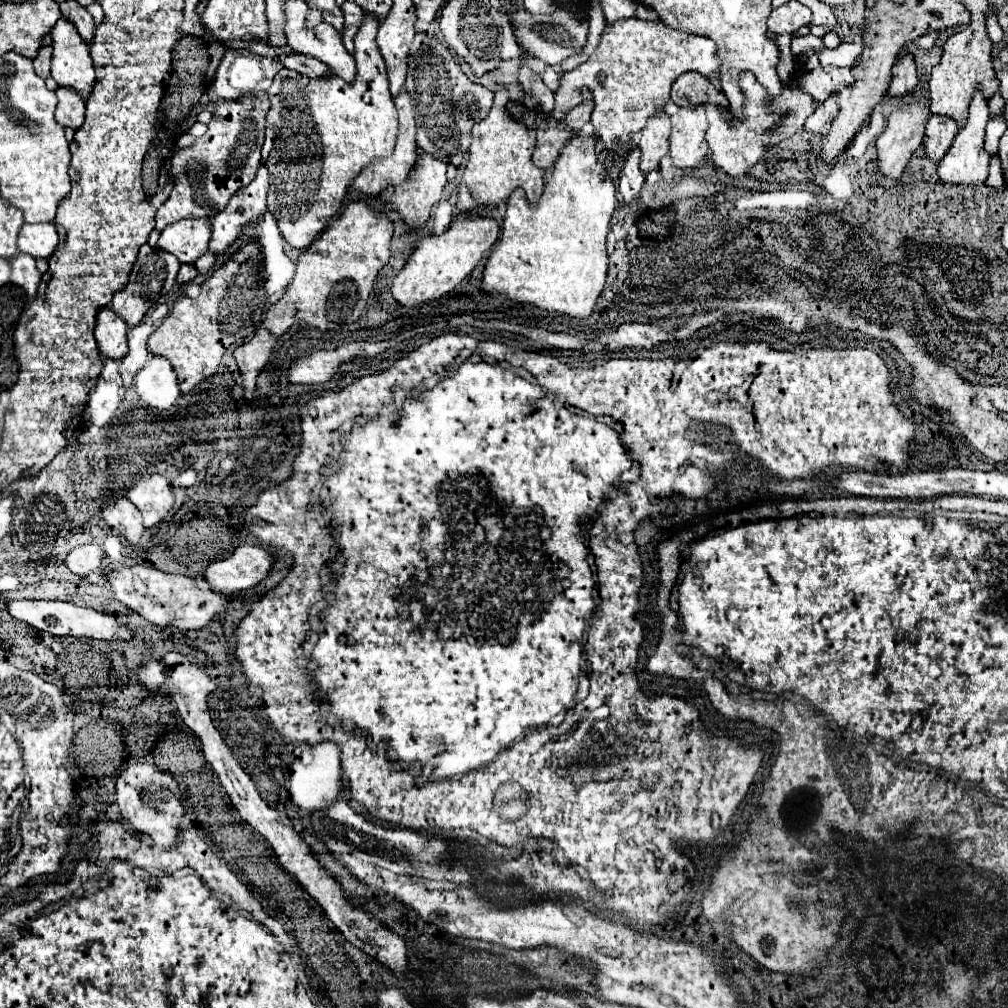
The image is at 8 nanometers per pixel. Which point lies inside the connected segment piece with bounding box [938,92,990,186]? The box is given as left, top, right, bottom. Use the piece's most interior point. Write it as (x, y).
(967, 162)

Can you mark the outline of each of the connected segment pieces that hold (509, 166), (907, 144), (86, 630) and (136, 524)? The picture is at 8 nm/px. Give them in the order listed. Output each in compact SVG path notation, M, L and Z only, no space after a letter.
M500 90L494 96L494 106L486 120L478 122L472 130L472 144L468 150L468 162L458 188L458 210L464 214L476 212L478 208L496 208L510 198L516 188L526 192L530 206L538 204L544 188L544 170L532 164L532 152L536 146L536 130L528 130L522 122L516 122L506 112L508 92Z
M918 102L890 114L886 130L878 136L876 168L890 180L900 180L912 152L922 144L928 102Z
M16 600L8 602L8 612L16 618L22 620L36 630L44 630L52 636L74 636L74 638L94 638L94 640L104 640L104 642L130 642L134 640L134 634L128 626L120 624L116 618L96 612L92 608L80 608L70 602L52 602L52 600Z
M102 498L102 516L130 544L138 544L144 532L142 516L128 498Z

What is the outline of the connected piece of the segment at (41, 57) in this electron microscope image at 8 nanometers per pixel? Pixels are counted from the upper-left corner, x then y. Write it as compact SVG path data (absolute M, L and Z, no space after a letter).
M44 46L42 52L38 54L38 60L34 60L34 70L38 76L42 78L50 76L50 60L52 60L52 48Z

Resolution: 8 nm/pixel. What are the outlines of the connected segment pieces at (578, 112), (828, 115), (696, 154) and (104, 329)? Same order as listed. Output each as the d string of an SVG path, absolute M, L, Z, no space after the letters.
M584 90L584 102L578 108L574 108L566 116L566 120L564 120L566 130L570 130L572 134L578 134L582 130L582 126L590 120L590 114L592 114L592 108L590 108L590 92Z
M830 96L830 100L826 100L826 104L822 104L822 108L816 108L814 114L806 120L804 130L826 136L830 132L830 126L836 116L838 116L838 100L836 100L836 96Z
M678 108L670 116L672 134L670 142L670 160L680 170L696 170L702 160L708 156L706 130L708 120L704 108Z
M110 308L100 310L94 336L102 356L110 360L122 360L128 354L126 332L128 332L128 326L122 318L118 318Z

